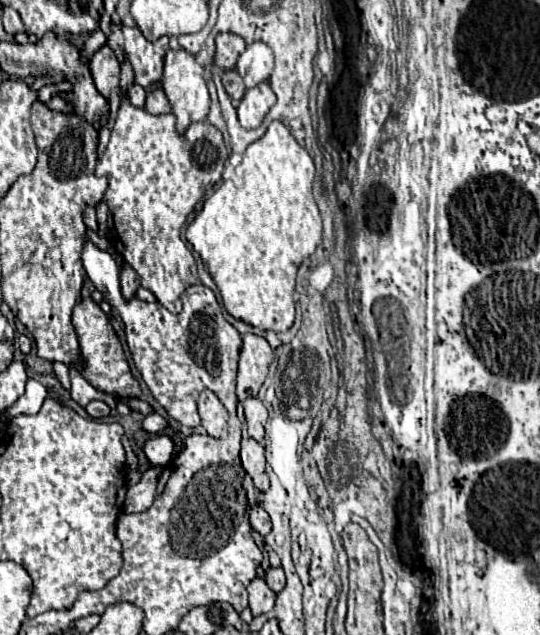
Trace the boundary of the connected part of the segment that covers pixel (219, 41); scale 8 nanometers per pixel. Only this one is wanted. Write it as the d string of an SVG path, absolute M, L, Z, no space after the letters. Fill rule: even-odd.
M218 34L216 36L216 56L214 64L222 70L232 70L238 62L238 56L244 52L246 42L236 34Z

